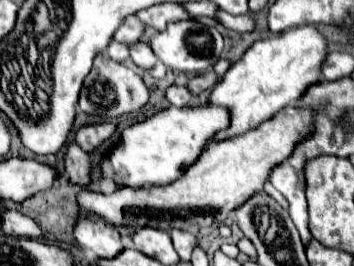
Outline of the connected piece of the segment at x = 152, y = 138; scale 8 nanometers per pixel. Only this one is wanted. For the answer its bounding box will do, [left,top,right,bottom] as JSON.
[103,105,231,187]

